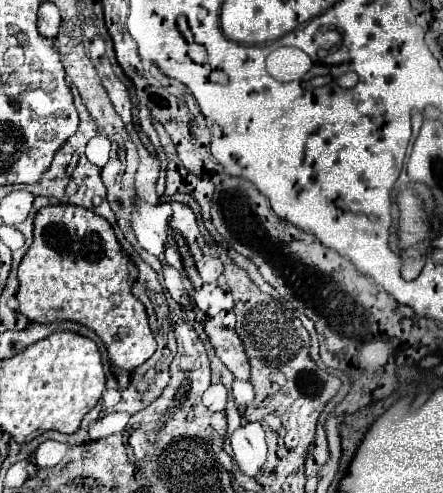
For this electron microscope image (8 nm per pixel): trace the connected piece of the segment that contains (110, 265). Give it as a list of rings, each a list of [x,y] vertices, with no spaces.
[[[71,204],[45,206],[35,216],[33,244],[19,266],[19,292],[17,292],[19,312],[27,316],[29,322],[51,324],[51,322],[71,320],[87,326],[103,340],[109,360],[123,372],[131,374],[137,366],[141,366],[153,356],[157,344],[147,324],[145,306],[131,294],[127,262],[129,258],[127,254],[123,254],[123,248],[117,242],[115,232],[105,218],[81,206],[71,206]]]

